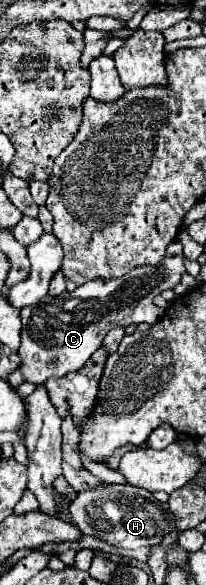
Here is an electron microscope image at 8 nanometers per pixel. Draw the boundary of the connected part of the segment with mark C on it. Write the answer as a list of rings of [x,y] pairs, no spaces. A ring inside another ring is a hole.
[[[173,241],[165,255],[163,267],[149,267],[149,265],[135,267],[133,271],[129,271],[127,275],[123,275],[119,279],[99,279],[97,277],[97,279],[91,279],[91,281],[79,285],[71,293],[65,291],[57,297],[45,295],[39,303],[23,307],[21,309],[23,329],[21,329],[21,347],[19,347],[19,357],[21,357],[19,371],[23,373],[23,377],[29,383],[35,383],[35,385],[45,383],[49,377],[65,377],[71,371],[79,371],[85,365],[85,361],[91,357],[91,353],[101,347],[103,337],[113,327],[127,327],[127,325],[137,325],[137,323],[153,325],[159,319],[159,307],[153,303],[153,297],[165,289],[173,289],[179,283],[183,273],[185,273],[183,247],[179,241]]]

